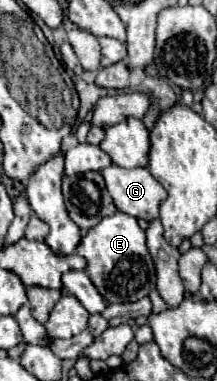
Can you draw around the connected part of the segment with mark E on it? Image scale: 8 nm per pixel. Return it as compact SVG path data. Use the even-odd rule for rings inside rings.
M116 211L114 215L102 219L84 235L76 253L88 261L86 273L108 303L138 301L156 287L154 261L146 247L146 233L132 215Z

